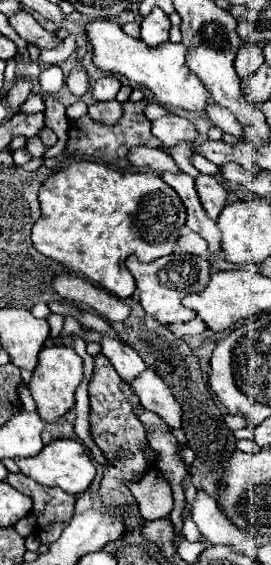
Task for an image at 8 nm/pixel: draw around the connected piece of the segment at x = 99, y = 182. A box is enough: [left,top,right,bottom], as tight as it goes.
[32,162,186,300]

